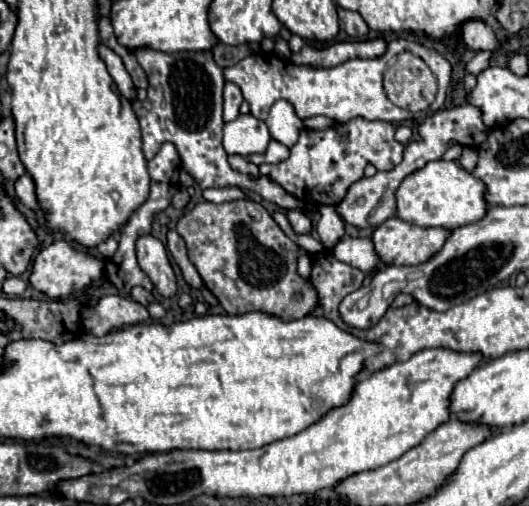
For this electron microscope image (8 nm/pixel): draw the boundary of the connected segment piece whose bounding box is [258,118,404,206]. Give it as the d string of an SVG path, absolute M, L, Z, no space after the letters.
M352 118L344 124L336 124L328 130L300 132L298 142L290 148L290 158L280 164L260 164L260 174L276 180L288 194L306 204L338 204L346 190L364 176L366 164L374 164L378 170L388 170L400 164L404 146L394 140L394 124L370 122L364 118Z

